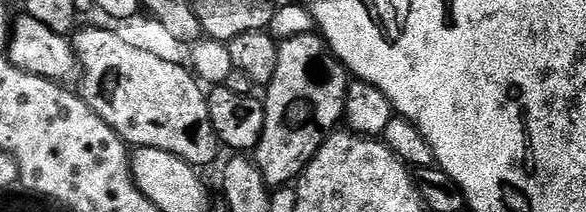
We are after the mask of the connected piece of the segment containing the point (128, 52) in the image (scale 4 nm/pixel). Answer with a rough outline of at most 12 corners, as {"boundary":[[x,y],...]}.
{"boundary":[[108,28],[71,38],[79,97],[133,148],[219,143],[186,67]]}

